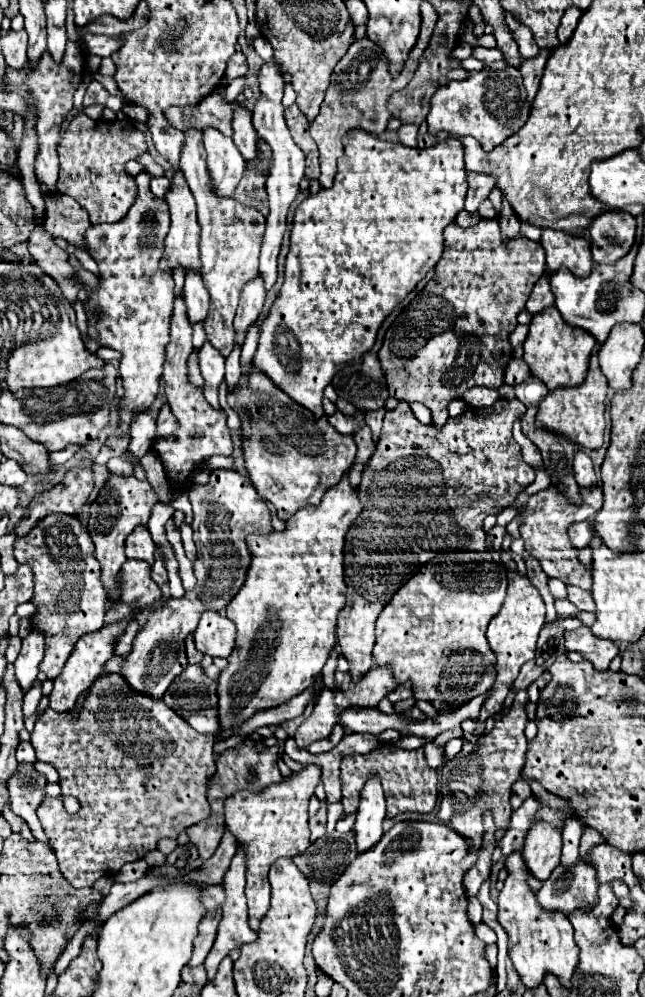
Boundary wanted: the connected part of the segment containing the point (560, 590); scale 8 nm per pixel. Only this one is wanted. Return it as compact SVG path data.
M550 578L550 580L548 580L548 587L550 594L554 596L554 600L558 600L558 598L564 600L564 598L568 596L567 586L560 579Z

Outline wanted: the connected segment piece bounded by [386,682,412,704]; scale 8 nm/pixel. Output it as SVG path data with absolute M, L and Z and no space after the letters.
M406 682L406 684L400 684L396 690L392 690L392 692L388 692L388 696L386 696L392 704L396 704L398 700L406 700L406 698L412 698L412 688L410 688L410 682Z

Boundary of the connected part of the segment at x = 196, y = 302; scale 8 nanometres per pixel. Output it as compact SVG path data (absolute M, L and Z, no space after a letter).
M190 270L186 274L186 282L184 282L184 298L186 298L186 306L188 306L188 316L194 322L200 322L206 318L208 314L208 290L204 286L202 274L198 270Z

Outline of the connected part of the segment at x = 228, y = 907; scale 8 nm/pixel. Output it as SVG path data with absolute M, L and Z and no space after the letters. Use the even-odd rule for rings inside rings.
M238 846L234 858L232 858L232 864L224 876L224 888L226 888L226 902L222 906L222 922L218 926L218 936L216 936L216 942L204 962L204 968L208 972L208 980L214 978L216 970L218 970L218 964L222 962L224 956L228 956L228 952L232 948L240 948L242 944L246 942L254 942L256 938L256 932L250 928L248 924L248 908L246 908L246 896L244 896L244 886L246 886L246 852L242 846Z

